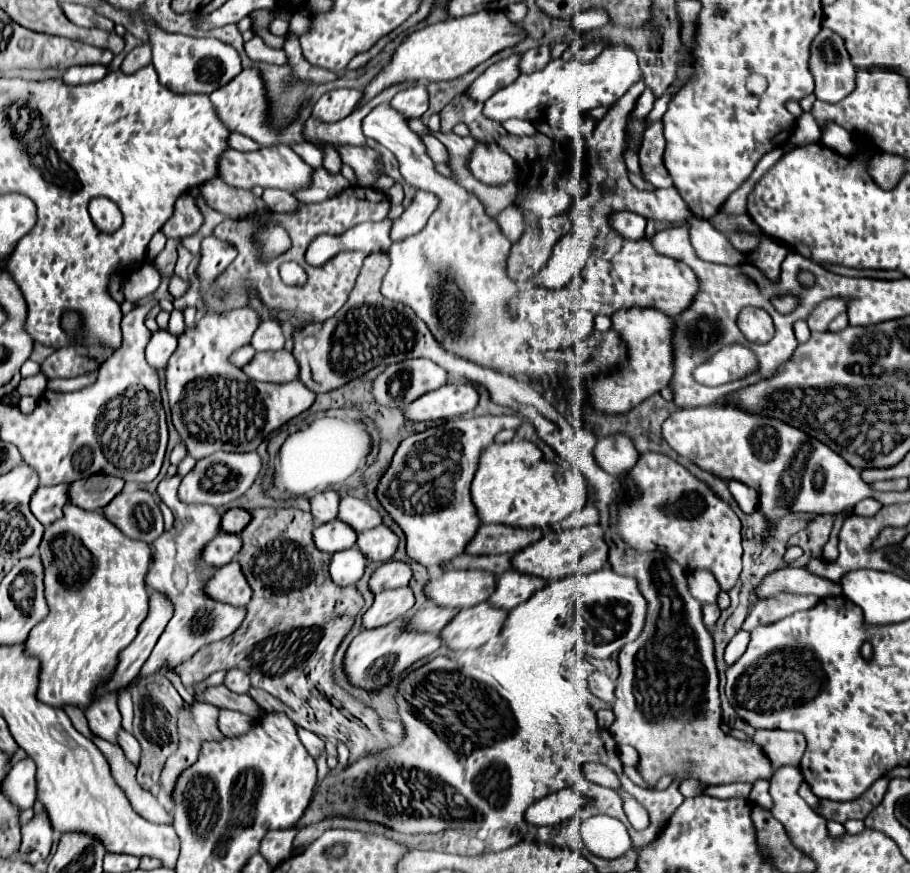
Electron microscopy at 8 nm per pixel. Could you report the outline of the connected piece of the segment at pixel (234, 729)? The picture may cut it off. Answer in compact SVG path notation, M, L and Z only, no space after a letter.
M220 713L218 717L218 729L224 737L238 737L248 733L252 727L252 717L246 717L242 713Z

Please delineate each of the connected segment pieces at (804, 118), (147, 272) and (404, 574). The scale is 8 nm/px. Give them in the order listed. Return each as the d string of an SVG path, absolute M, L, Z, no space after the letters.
M804 113L798 117L796 129L784 149L790 151L794 147L802 147L802 145L814 143L814 141L820 141L820 127L816 125L816 119L812 117L812 113Z
M147 262L134 269L132 273L126 275L126 285L124 285L124 299L130 303L140 301L142 297L152 295L160 285L160 273L150 267Z
M390 559L374 571L374 575L370 577L370 589L372 589L372 593L380 593L384 589L404 587L404 585L408 585L410 577L412 577L412 571L406 563Z

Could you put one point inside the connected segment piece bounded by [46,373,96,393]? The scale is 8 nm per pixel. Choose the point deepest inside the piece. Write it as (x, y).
(59, 385)

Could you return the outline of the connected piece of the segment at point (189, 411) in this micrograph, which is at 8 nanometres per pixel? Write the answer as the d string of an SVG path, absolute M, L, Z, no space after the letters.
M250 307L224 315L206 313L196 329L186 329L178 337L178 349L166 365L166 391L172 425L196 461L216 451L256 451L272 431L306 411L316 399L316 395L310 389L304 389L304 383L298 379L282 385L246 381L242 369L230 363L230 355L236 349L250 344L260 322L261 317Z

